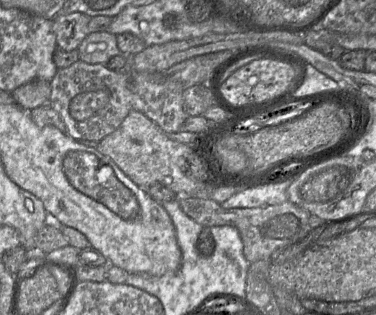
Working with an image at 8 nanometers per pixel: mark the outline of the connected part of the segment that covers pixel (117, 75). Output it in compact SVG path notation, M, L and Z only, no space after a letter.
M128 57L127 64L120 70L111 70L105 64L88 64L86 62L81 61L80 59L69 67L58 69L56 75L50 82L51 83L50 105L54 110L56 110L60 114L61 118L63 119L68 132L68 136L70 136L72 139L76 141L84 139L84 140L99 142L107 135L113 133L122 124L124 119L132 110L143 113L150 120L152 120L157 126L159 126L160 129L166 134L176 133L181 130L181 126L188 116L183 108L184 87L182 86L182 84L176 81L167 80L165 77L163 77L162 72L136 71L131 68L129 59L131 59L131 57Z

